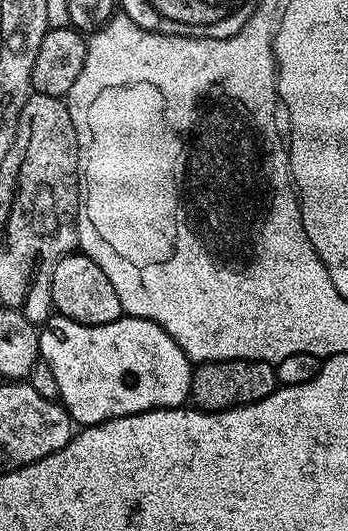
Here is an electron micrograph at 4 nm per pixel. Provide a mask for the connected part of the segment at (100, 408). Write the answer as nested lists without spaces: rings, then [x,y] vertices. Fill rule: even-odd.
[[[52,314],[39,328],[39,354],[57,378],[59,400],[79,426],[103,424],[119,416],[152,412],[154,408],[177,408],[186,405],[191,395],[193,361],[165,329],[151,320],[124,314],[108,324],[82,324]]]

